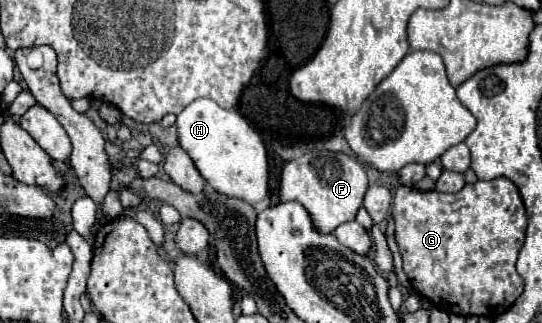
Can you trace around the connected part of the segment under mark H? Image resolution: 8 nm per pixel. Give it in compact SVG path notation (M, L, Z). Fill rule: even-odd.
M196 99L176 117L178 145L190 155L198 173L220 193L258 203L268 197L268 157L258 131L238 111L222 109L212 99Z

